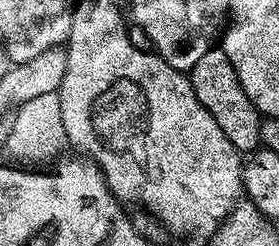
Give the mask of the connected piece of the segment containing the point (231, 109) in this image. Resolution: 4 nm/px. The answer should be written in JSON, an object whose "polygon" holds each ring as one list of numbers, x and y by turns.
{"polygon":[[221,46,210,47,208,53,204,53,204,57,196,61,196,65,192,65,188,78,196,93,196,101,200,101,200,105,204,105,208,113,212,113,216,125,220,125,224,137,232,141,235,149,240,153,253,153,259,150,262,142,260,129,263,116,258,114,252,101,248,101,248,93,244,93,240,85,240,77,236,77,236,69,232,69,232,61,228,61]]}

